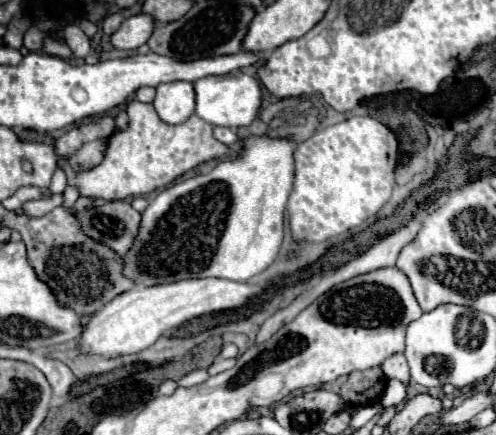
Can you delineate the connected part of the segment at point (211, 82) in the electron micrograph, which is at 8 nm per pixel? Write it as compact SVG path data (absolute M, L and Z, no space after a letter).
M226 74L226 76L208 76L194 82L196 88L196 114L214 126L240 128L248 126L260 110L262 104L262 86L250 74Z

